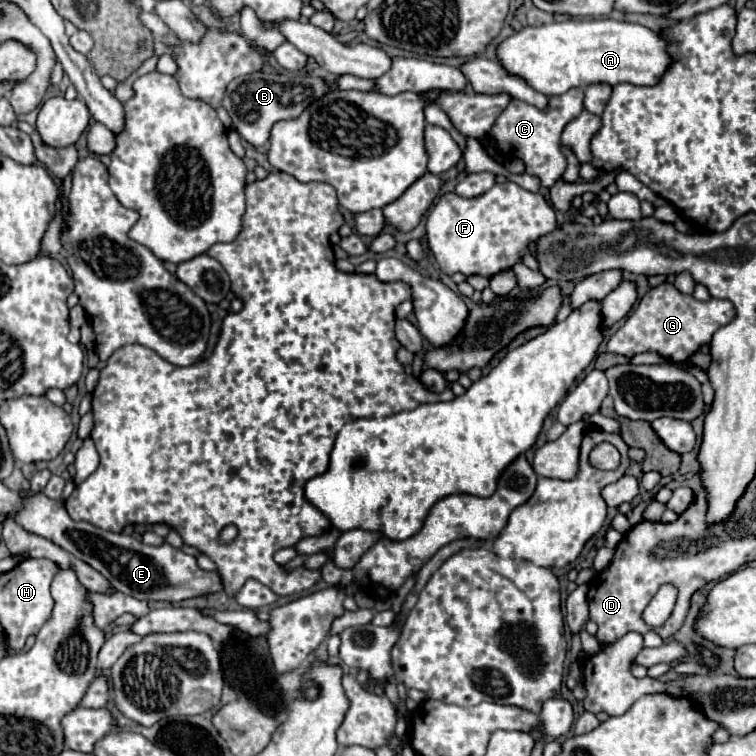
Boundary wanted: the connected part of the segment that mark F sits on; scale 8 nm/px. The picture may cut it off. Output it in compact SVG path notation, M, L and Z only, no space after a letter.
M512 181L494 185L490 191L474 199L464 199L464 197L458 197L456 193L446 193L432 207L426 221L428 247L434 253L440 271L446 275L454 275L456 271L460 271L466 277L476 273L484 277L492 277L500 271L510 269L514 263L522 261L522 255L528 251L528 245L532 241L538 241L542 235L554 229L556 229L556 215L552 205L540 193L530 193Z

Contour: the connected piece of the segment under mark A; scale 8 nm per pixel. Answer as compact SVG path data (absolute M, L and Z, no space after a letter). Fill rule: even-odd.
M566 19L548 25L520 29L518 33L504 39L496 47L496 61L506 69L506 73L524 79L532 89L550 97L550 95L564 95L572 87L588 87L590 83L656 85L666 67L670 65L670 55L666 55L666 39L648 27L612 19L592 19L592 21Z

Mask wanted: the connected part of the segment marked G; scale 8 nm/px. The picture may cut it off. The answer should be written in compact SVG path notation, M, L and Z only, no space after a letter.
M662 283L650 289L630 313L626 323L610 337L608 351L618 355L638 355L646 351L660 353L666 361L682 363L694 355L702 345L710 345L716 329L728 325L736 317L736 309L728 299L698 301L692 295L680 293L672 283Z

